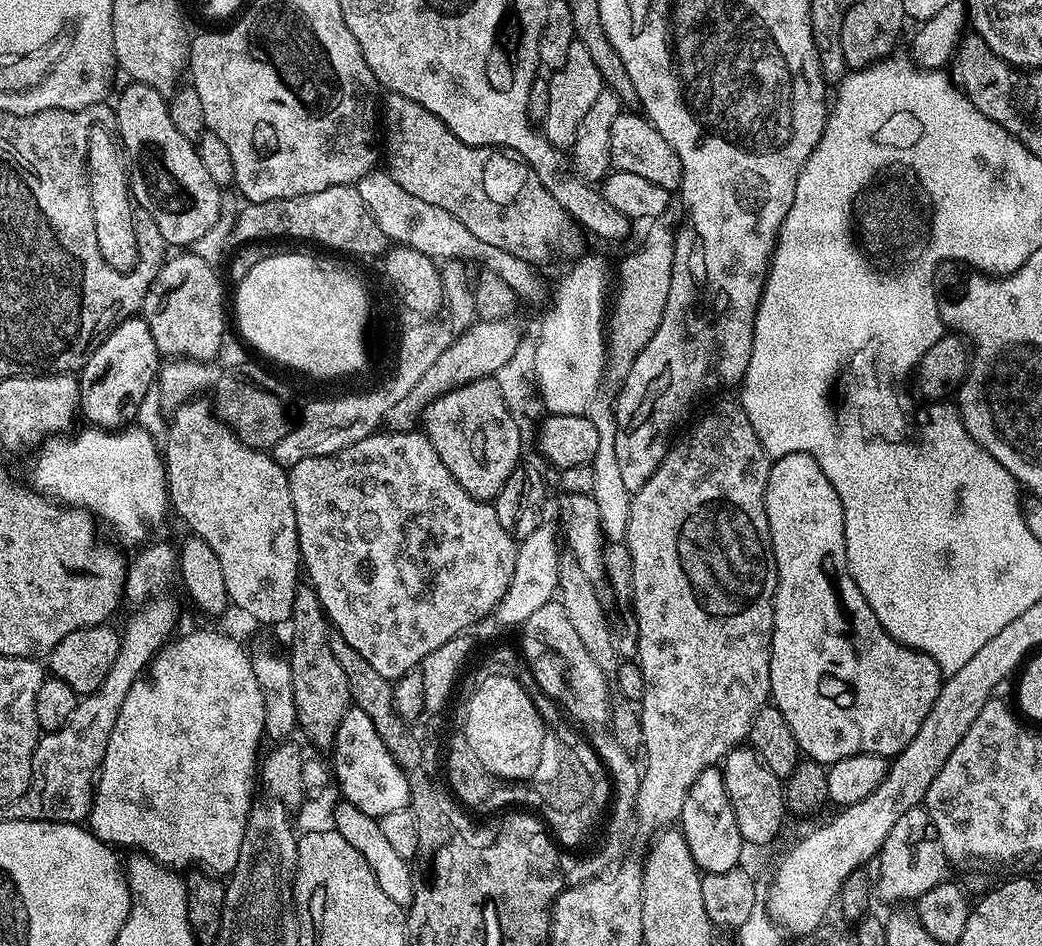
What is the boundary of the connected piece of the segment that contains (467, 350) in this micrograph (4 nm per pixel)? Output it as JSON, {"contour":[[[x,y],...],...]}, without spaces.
{"contour":[[[515,319],[507,320],[482,320],[475,323],[453,343],[448,350],[443,351],[438,357],[438,362],[418,378],[414,390],[402,398],[391,410],[386,421],[387,427],[393,432],[411,432],[423,421],[424,411],[431,406],[442,394],[452,388],[460,388],[472,380],[492,378],[495,372],[506,362],[517,359],[520,348],[520,328],[515,324]]]}

